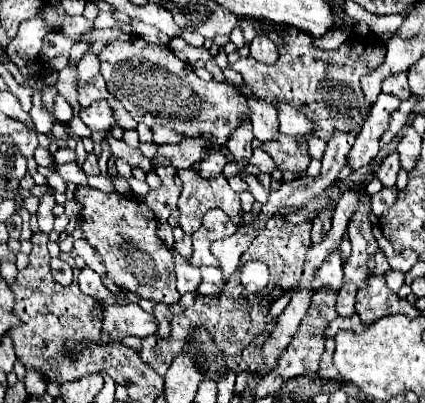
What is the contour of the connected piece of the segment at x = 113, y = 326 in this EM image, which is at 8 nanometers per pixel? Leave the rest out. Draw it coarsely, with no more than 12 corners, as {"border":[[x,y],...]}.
{"border":[[110,305],[94,345],[122,337],[148,337],[156,317],[140,305]]}

